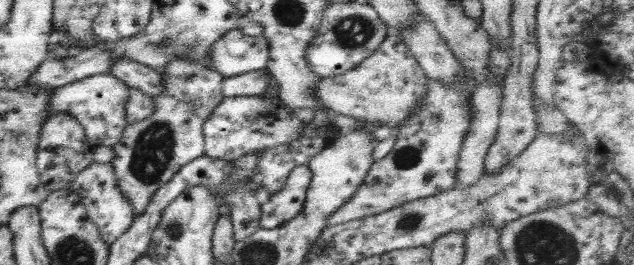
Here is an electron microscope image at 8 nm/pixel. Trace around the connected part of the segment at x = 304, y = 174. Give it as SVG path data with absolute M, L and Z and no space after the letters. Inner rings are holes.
M307 165L293 168L284 187L274 195L263 198L259 228L265 230L277 228L287 224L294 216L298 216L304 205L311 179L311 170Z

